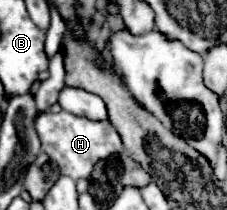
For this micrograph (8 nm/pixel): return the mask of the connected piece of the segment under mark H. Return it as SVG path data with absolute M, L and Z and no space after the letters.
M66 110L54 114L54 112L40 112L36 118L36 132L42 142L42 152L50 156L52 162L56 162L60 174L70 176L74 180L90 178L90 172L94 164L102 158L108 158L112 154L118 154L122 150L122 140L116 132L116 128L104 120L94 122L82 116L74 116Z

